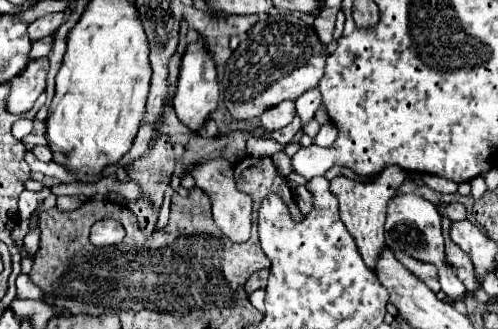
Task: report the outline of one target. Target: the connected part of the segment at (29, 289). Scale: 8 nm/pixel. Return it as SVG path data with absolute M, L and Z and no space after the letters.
M18 275L18 279L16 279L16 289L18 289L18 299L44 299L46 297L46 293L40 289L40 287L36 287L30 279L28 279L28 275Z

